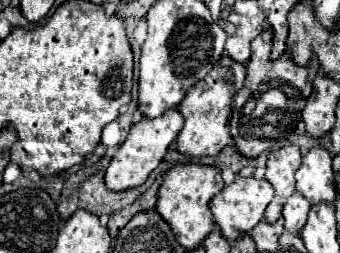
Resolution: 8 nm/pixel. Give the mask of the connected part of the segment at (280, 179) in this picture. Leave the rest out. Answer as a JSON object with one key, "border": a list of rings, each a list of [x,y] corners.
{"border":[[[298,145],[280,147],[268,155],[268,165],[266,165],[264,177],[276,189],[276,195],[266,209],[266,221],[268,223],[278,221],[278,217],[282,215],[282,207],[284,207],[286,199],[290,197],[290,193],[294,193],[294,189],[296,189],[294,173],[300,165],[300,159],[302,159],[302,155],[300,155]]]}

